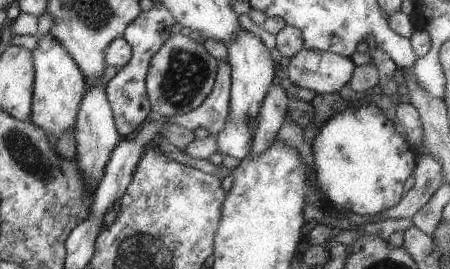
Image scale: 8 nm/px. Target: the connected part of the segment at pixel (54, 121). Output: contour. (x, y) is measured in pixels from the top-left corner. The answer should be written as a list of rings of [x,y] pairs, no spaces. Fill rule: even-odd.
[[[49,33],[38,35],[38,44],[31,50],[34,66],[30,121],[46,134],[59,138],[65,131],[74,128],[76,114],[86,91],[84,76],[76,62]]]

